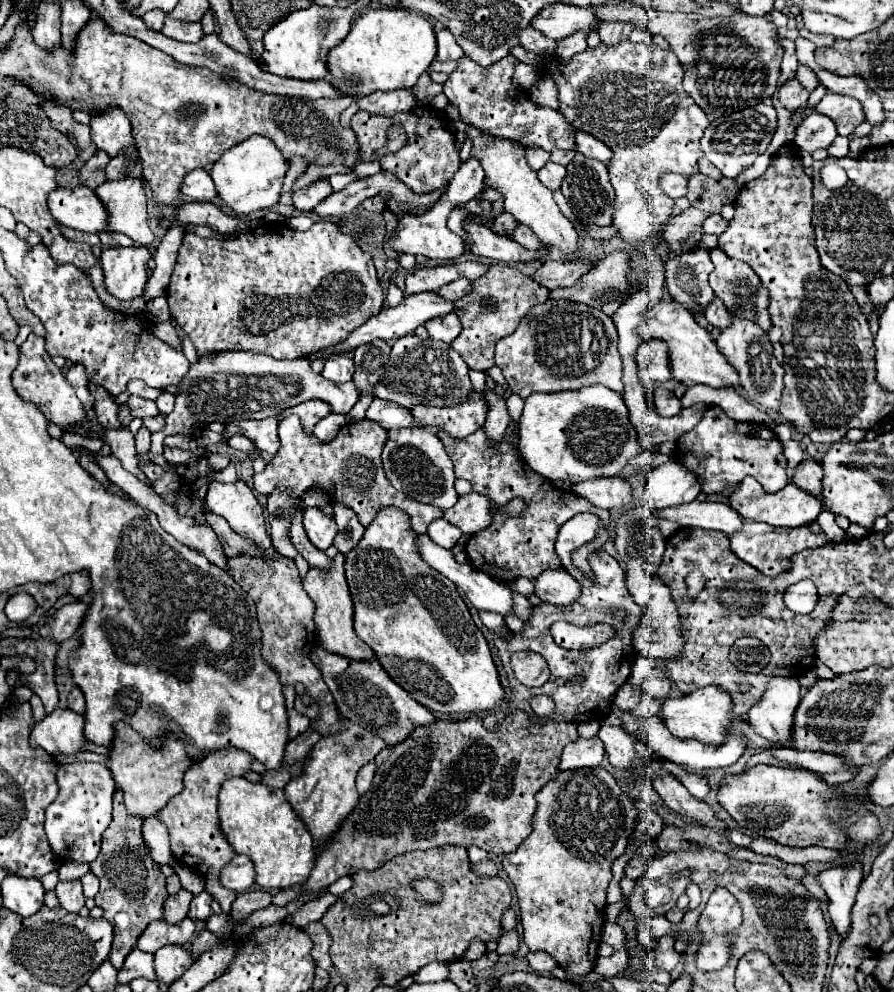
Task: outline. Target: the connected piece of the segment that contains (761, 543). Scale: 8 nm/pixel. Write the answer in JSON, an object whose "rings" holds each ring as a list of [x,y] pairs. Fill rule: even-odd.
{"rings":[[[746,520],[742,532],[730,536],[730,548],[732,552],[744,560],[746,564],[754,566],[758,572],[762,572],[764,576],[776,576],[782,570],[786,570],[790,566],[790,556],[804,550],[804,548],[816,548],[816,546],[824,546],[828,542],[826,534],[810,534],[808,528],[792,528],[792,530],[784,530],[784,528],[766,528],[766,524],[762,522],[752,522]]]}

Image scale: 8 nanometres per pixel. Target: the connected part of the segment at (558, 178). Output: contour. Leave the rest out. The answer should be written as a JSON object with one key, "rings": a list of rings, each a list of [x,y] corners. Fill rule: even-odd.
{"rings":[[[546,162],[538,170],[538,180],[550,190],[558,190],[562,180],[564,180],[564,176],[566,176],[566,168],[562,164],[556,164],[556,162]]]}

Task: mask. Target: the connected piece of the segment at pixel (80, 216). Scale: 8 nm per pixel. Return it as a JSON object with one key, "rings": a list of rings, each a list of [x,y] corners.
{"rings":[[[84,186],[56,188],[48,196],[52,216],[66,228],[82,232],[100,232],[108,224],[108,212],[96,192]]]}

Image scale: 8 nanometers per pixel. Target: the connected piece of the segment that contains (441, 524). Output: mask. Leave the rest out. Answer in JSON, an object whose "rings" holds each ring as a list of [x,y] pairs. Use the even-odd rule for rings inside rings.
{"rings":[[[438,518],[438,520],[434,520],[434,522],[430,522],[430,526],[428,526],[428,536],[438,544],[438,546],[442,546],[442,548],[452,548],[456,542],[458,542],[458,538],[462,536],[462,532],[458,532],[458,528],[454,528],[452,524],[446,524],[446,520],[444,518]]]}

